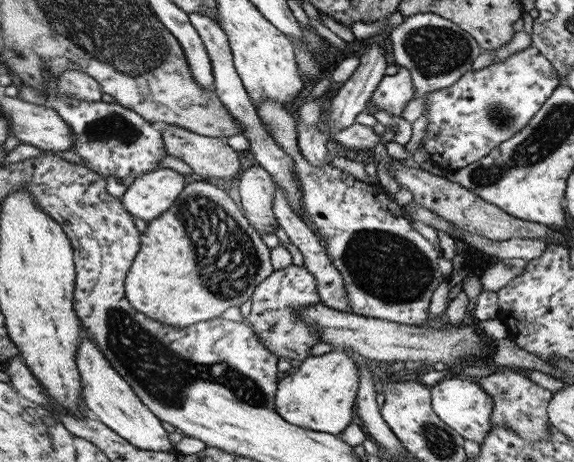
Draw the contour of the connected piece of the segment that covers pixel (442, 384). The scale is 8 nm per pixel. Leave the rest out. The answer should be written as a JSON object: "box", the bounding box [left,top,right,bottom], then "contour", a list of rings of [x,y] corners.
{"box":[430,378,492,443],"contour":[[[448,378],[435,383],[430,391],[430,406],[433,413],[463,439],[481,443],[490,429],[489,414],[492,401],[473,379]]]}

